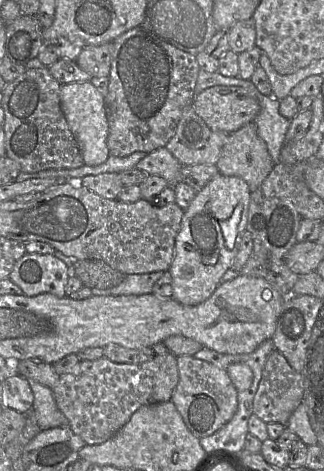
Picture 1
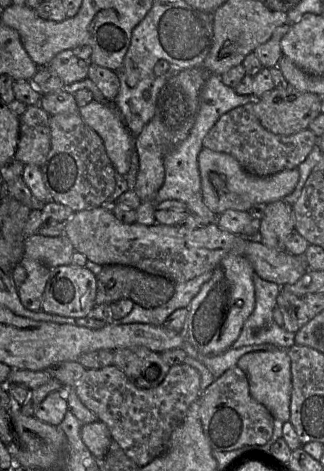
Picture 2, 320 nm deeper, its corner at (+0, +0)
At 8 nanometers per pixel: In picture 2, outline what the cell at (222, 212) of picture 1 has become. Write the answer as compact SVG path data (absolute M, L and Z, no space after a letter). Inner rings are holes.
M240 254L224 257L187 307L188 315L181 332L184 341L203 355L218 355L230 349L255 307L253 273L246 257Z

